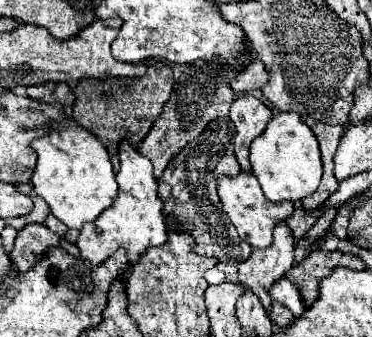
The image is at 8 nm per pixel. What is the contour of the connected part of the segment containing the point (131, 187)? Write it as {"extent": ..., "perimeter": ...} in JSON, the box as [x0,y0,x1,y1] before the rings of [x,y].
{"extent":[76,142,166,266],"perimeter":[[[120,142],[118,150],[120,150],[120,170],[116,174],[116,182],[120,186],[118,200],[114,202],[112,208],[108,208],[108,212],[102,212],[100,218],[96,218],[90,226],[84,226],[76,240],[80,256],[90,260],[94,266],[108,260],[120,246],[126,248],[128,258],[134,264],[148,246],[162,246],[166,242],[162,200],[156,194],[158,182],[152,174],[152,164],[130,142]]]}

